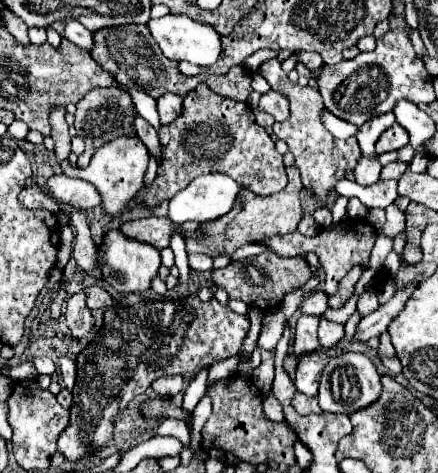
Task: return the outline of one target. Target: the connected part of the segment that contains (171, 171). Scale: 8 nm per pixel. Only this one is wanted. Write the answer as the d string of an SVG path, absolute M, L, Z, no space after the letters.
M198 84L196 90L184 98L182 116L158 130L162 144L162 164L158 176L150 188L142 188L136 200L158 206L162 200L172 198L184 190L196 176L208 172L222 172L232 176L238 184L248 186L260 196L270 196L284 190L286 170L282 156L274 148L270 134L256 124L252 110L244 102L222 98L206 84Z

